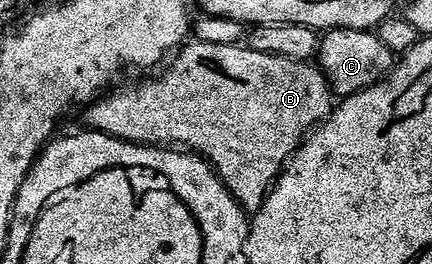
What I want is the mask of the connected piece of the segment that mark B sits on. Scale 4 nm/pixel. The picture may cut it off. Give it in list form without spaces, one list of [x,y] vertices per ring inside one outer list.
[[[190,42],[173,60],[174,65],[163,76],[142,80],[139,84],[126,84],[123,88],[115,87],[95,100],[85,109],[85,127],[139,146],[177,146],[189,150],[213,166],[247,214],[259,212],[287,160],[336,107],[336,97],[330,91],[326,75],[313,63],[260,54],[237,44],[220,46]]]

